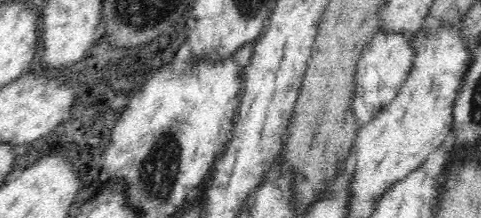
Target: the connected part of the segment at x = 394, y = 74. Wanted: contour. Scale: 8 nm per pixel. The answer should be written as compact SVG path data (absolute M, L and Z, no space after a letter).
M378 30L365 46L356 66L352 100L353 113L360 126L370 122L399 93L415 57L410 45L410 36Z

